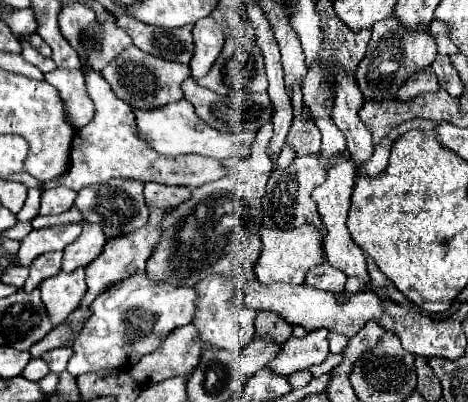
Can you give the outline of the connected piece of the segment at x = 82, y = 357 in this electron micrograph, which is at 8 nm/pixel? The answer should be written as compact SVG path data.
M134 274L124 278L100 294L92 306L80 330L70 324L60 324L52 328L40 342L30 348L32 358L40 358L52 348L70 348L74 354L68 360L68 372L74 377L102 368L128 368L134 366L144 354L158 350L162 340L180 326L192 322L196 312L196 288L192 286L172 286L168 282L156 282L148 274Z

